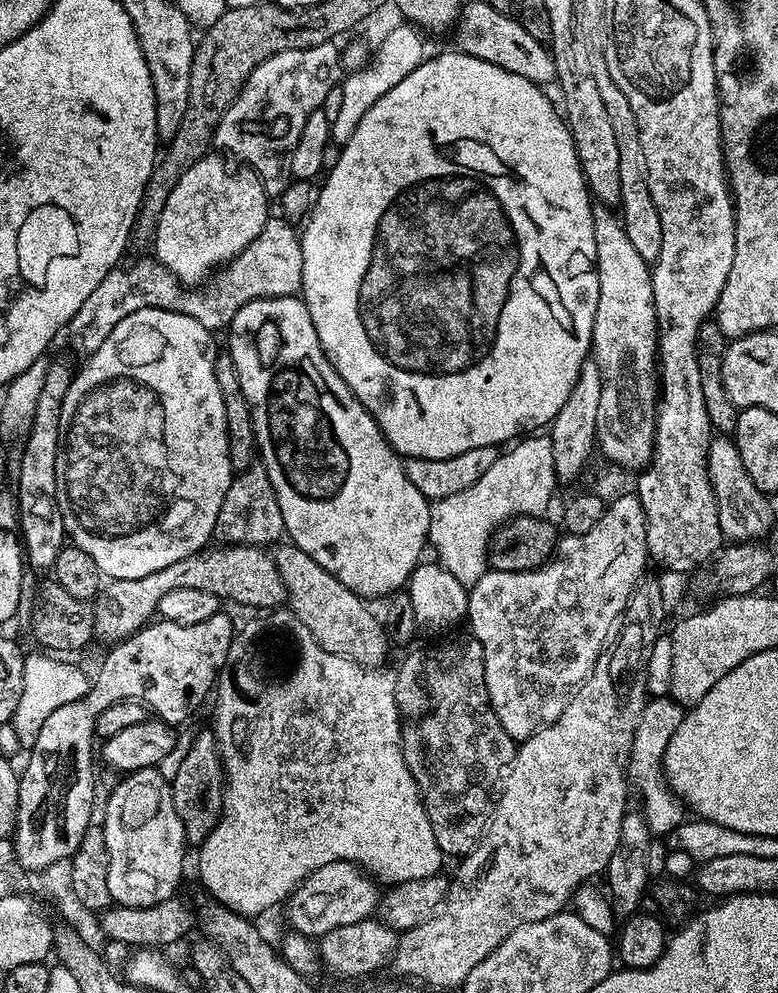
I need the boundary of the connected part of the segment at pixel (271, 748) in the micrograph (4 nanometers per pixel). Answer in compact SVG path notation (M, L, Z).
M272 610L272 620L280 620L280 624L288 624L292 628L292 636L300 640L300 648L304 648L304 664L300 664L300 672L284 684L284 688L268 688L272 692L272 700L268 700L268 692L260 692L260 696L248 696L248 704L244 704L244 692L240 696L228 696L228 692L214 692L215 699L223 702L232 711L232 720L228 712L220 708L216 712L216 747L219 751L224 769L224 811L220 813L220 821L199 845L200 880L204 883L207 895L211 899L225 904L239 916L257 918L263 912L271 910L275 904L283 905L298 885L304 883L312 872L327 863L348 860L357 864L364 872L371 874L377 881L389 880L388 884L395 886L408 880L426 879L441 871L446 857L434 838L434 830L430 826L430 818L424 809L424 799L420 797L418 786L406 766L404 751L400 745L400 711L396 705L396 674L387 667L364 668L338 654L330 654L314 642L310 630L298 622L298 618L290 610Z

